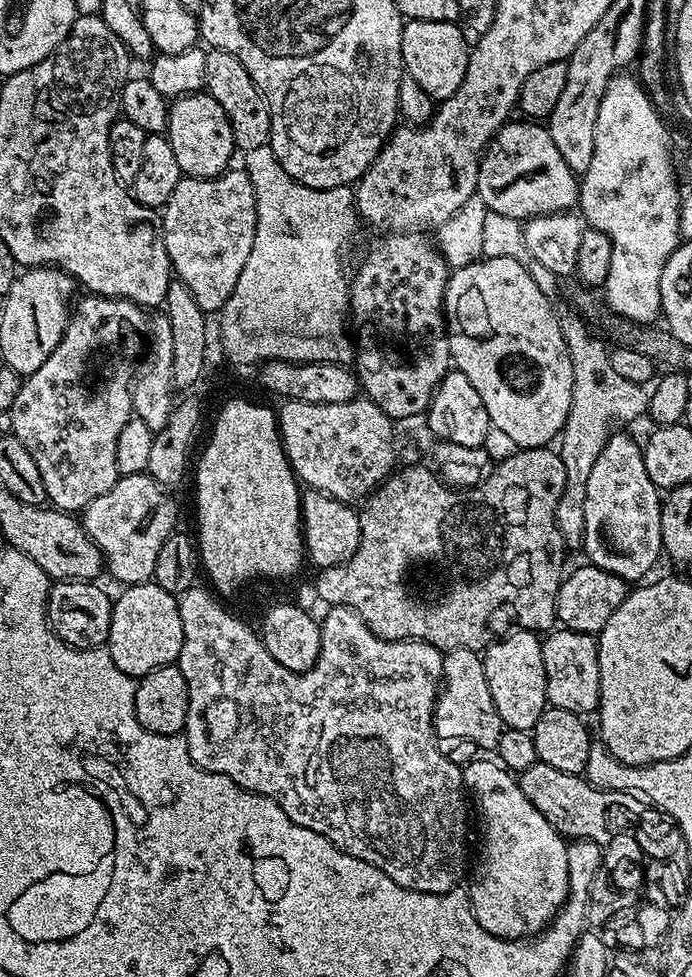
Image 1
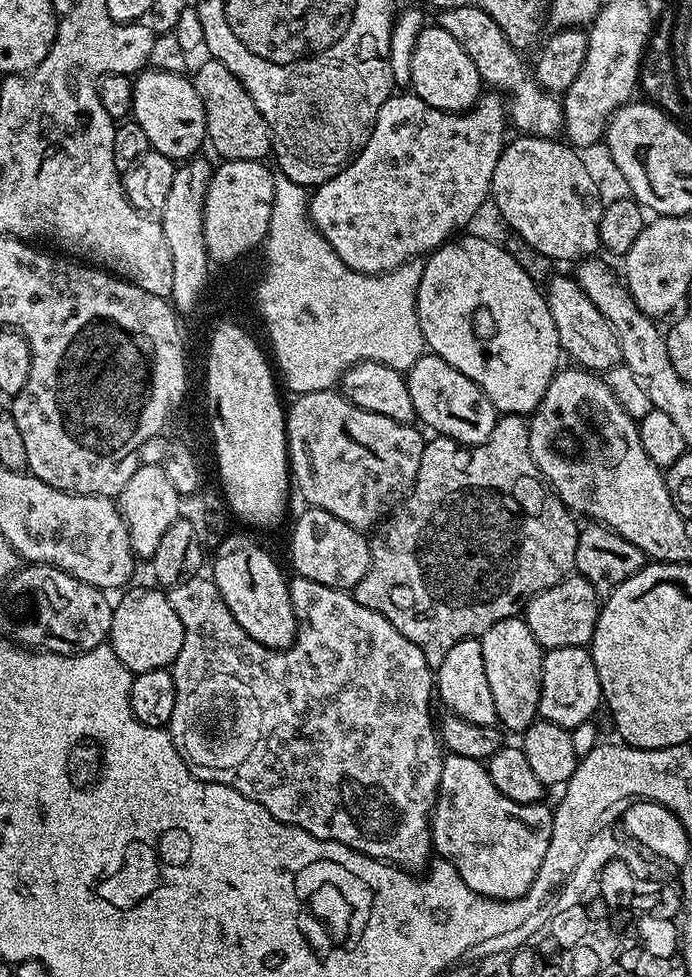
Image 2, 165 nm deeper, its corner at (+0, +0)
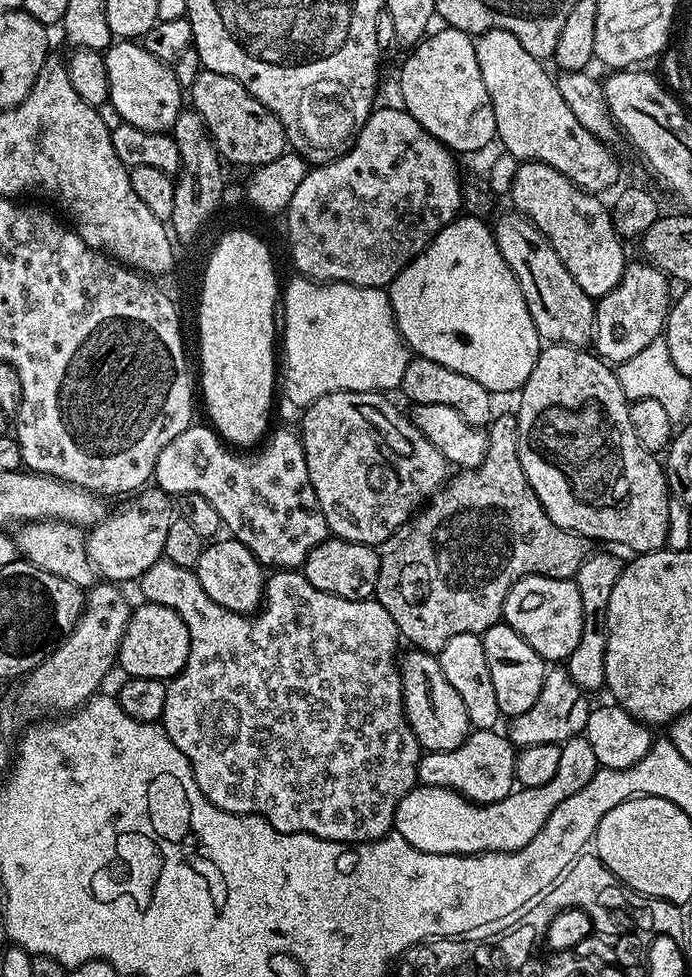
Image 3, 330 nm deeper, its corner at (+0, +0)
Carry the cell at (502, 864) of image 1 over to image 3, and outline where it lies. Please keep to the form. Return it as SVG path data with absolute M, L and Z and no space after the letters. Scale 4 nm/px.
M584 735L572 736L562 747L562 762L558 762L558 774L546 782L546 786L520 788L506 798L489 804L476 804L449 788L435 788L420 784L412 788L398 802L394 814L395 835L406 838L410 846L430 854L460 854L474 856L477 852L516 852L534 834L542 830L546 818L570 794L582 790L598 771L594 749Z

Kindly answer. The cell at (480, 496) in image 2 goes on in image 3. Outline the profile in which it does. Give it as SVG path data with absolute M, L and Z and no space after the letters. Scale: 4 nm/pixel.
M511 411L509 413L504 412L501 416L499 413L493 419L490 427L487 429L487 433L487 458L477 468L465 468L457 471L445 483L444 487L417 511L411 520L407 520L389 540L385 540L378 548L380 553L380 569L378 570L375 599L379 600L380 605L390 614L390 618L394 618L396 628L400 631L401 637L405 641L409 640L412 643L409 645L421 652L439 653L440 649L446 646L446 642L450 642L450 638L454 638L454 634L470 634L471 632L482 634L490 626L501 623L506 598L510 594L510 590L520 579L524 576L549 576L550 578L567 580L575 577L578 566L582 566L582 562L590 554L589 539L579 536L578 533L568 532L565 529L554 526L554 522L550 522L550 518L546 514L542 502L538 502L538 494L534 494L534 490L522 470L522 462L518 458L518 430L516 429L515 415Z

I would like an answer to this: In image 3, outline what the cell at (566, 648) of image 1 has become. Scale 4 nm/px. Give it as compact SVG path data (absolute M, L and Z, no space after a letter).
M552 666L544 673L542 690L534 706L526 710L526 714L518 714L507 721L506 735L510 743L517 749L529 748L535 744L563 745L572 736L583 733L590 711L589 697L584 689L570 678L567 667Z

